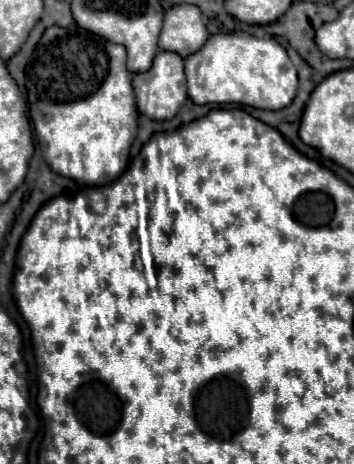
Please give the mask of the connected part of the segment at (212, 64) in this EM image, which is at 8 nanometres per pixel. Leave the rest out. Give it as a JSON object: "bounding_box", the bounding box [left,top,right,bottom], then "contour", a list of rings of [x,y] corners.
{"bounding_box":[186,34,298,110],"contour":[[[212,34],[208,42],[192,56],[186,58],[188,96],[196,104],[242,104],[260,110],[280,110],[292,102],[298,88],[296,68],[286,50],[272,38],[256,38],[244,34]]]}

